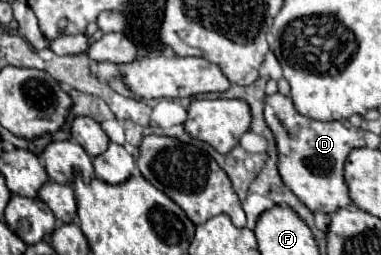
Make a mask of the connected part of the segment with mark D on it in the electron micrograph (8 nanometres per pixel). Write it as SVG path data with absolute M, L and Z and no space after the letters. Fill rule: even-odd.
M275 93L265 99L265 121L275 135L279 149L279 173L285 185L311 209L333 213L351 205L349 189L343 179L343 165L351 149L363 147L363 129L343 121L315 121L295 111L287 95Z

